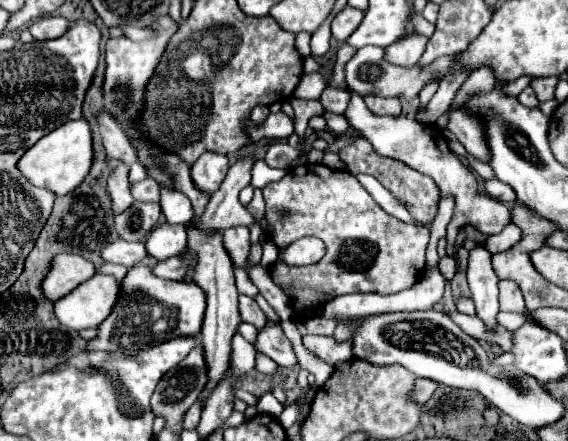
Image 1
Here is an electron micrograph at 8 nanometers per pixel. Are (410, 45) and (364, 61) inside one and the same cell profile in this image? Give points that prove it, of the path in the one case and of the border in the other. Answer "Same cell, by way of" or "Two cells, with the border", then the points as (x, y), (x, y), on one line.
Two cells, with the border (384, 49), (384, 59), (386, 61), (389, 61), (391, 64), (394, 64), (395, 66), (412, 68), (413, 66), (417, 65)

